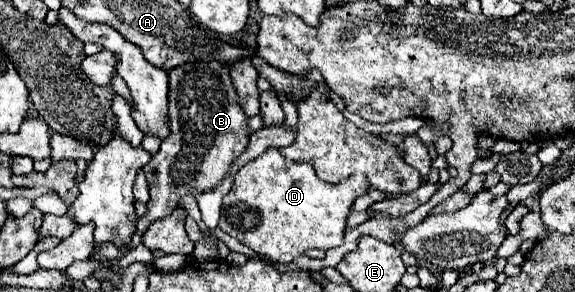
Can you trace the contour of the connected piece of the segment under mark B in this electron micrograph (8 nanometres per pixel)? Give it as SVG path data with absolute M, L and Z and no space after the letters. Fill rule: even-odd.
M190 62L190 64L178 66L178 68L168 72L168 78L170 78L168 118L170 118L170 130L172 132L168 138L162 140L160 152L144 166L144 172L146 172L146 178L150 184L150 202L148 202L148 214L138 220L138 232L144 232L154 220L172 214L174 208L180 204L182 196L190 194L196 198L198 194L208 192L216 184L220 184L224 180L230 164L248 146L250 132L248 132L246 114L238 106L238 96L234 92L234 86L232 86L228 72L230 70L218 62L208 62L208 64L202 64L202 62L192 64Z

